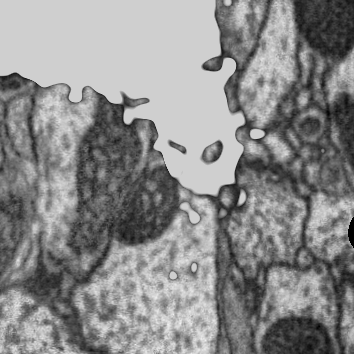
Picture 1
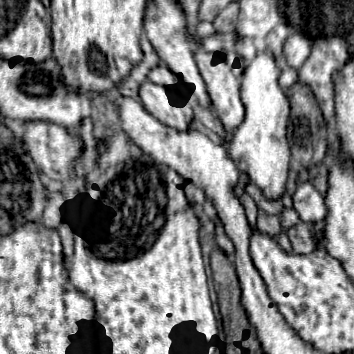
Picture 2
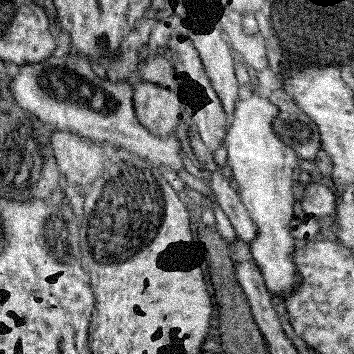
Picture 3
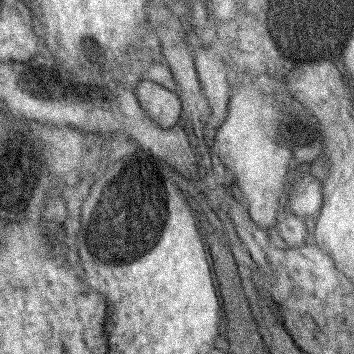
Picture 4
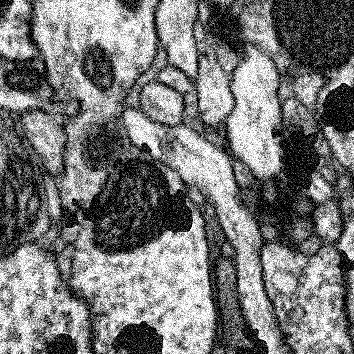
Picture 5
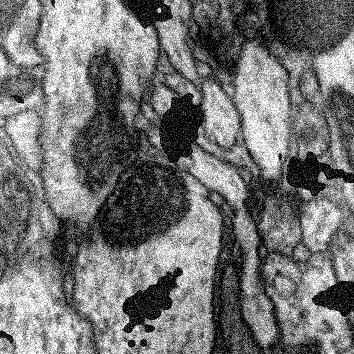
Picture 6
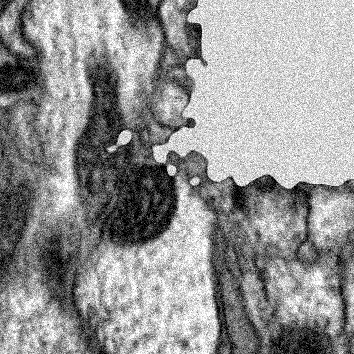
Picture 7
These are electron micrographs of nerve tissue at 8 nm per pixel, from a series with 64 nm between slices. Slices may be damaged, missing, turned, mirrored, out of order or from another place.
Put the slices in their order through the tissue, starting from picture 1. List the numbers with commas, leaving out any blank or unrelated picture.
1, 7, 6, 5, 2, 4, 3

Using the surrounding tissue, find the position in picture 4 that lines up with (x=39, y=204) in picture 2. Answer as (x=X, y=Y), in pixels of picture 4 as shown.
(x=36, y=212)

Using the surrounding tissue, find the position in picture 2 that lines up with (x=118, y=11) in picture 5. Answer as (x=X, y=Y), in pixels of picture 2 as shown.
(x=111, y=8)

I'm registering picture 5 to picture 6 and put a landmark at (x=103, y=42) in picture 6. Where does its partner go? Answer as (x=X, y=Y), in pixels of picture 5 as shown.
(x=97, y=44)

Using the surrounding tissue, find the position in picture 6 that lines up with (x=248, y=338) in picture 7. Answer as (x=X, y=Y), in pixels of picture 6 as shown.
(x=245, y=341)

